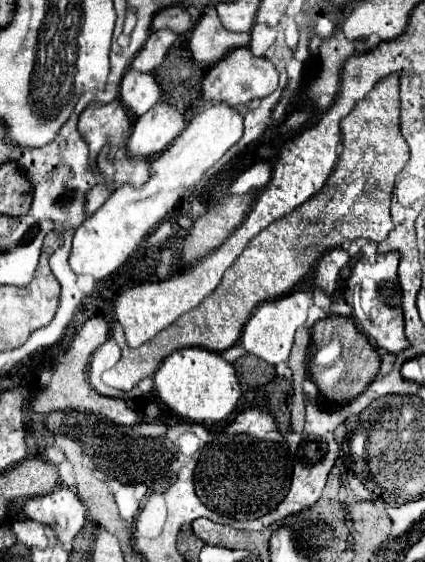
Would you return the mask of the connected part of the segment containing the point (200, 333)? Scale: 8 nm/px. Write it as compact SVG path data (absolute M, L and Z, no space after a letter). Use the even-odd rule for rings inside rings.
M399 73L381 79L367 97L357 101L355 109L341 119L341 143L343 153L325 189L253 237L239 259L227 269L219 287L197 305L197 309L179 317L169 329L153 337L153 341L141 345L141 349L129 349L121 343L121 359L111 371L103 373L103 383L119 391L131 391L141 379L153 377L159 363L177 349L207 347L209 351L221 353L233 347L253 309L263 301L277 299L291 291L325 251L359 237L377 243L387 239L393 229L389 205L395 175L409 161L409 147L399 131Z

